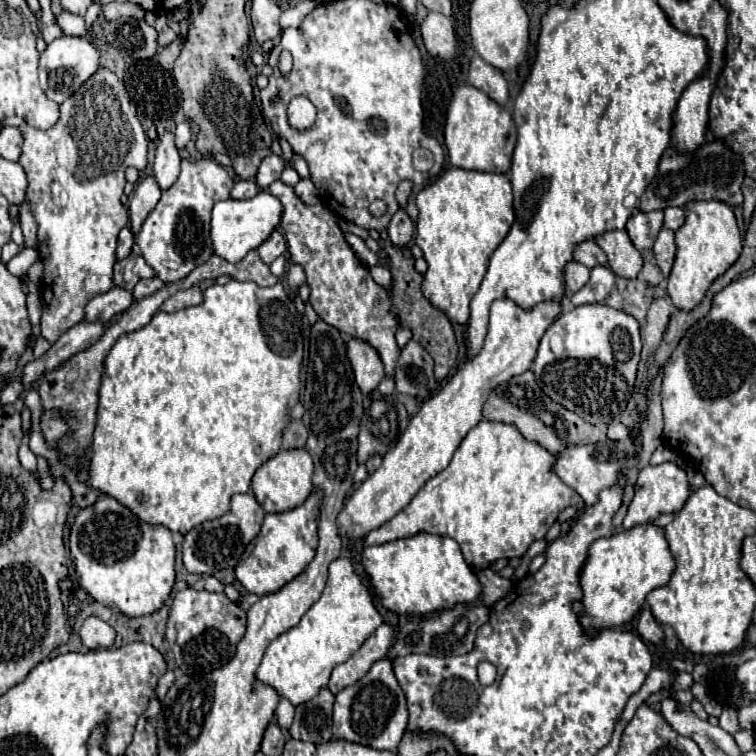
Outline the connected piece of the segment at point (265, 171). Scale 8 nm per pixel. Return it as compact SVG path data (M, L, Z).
M269 154L269 156L261 162L261 166L259 166L259 172L257 172L257 178L255 178L257 184L259 184L261 188L269 188L269 184L275 182L275 180L281 176L283 168L285 168L283 158L277 156L277 154Z

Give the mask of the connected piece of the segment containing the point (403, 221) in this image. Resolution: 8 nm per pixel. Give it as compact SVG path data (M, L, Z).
M399 210L397 214L393 214L387 230L389 230L389 238L391 238L391 242L395 246L407 246L411 242L411 238L413 238L415 224L405 214L405 210Z

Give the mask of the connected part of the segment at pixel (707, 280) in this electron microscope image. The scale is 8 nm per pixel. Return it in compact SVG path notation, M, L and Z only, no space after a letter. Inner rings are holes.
M691 200L683 206L683 210L685 224L675 230L677 254L667 278L667 292L677 308L693 310L703 300L713 280L739 258L743 238L733 208L721 200Z

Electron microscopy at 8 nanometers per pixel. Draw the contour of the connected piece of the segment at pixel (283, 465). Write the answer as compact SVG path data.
M281 450L273 458L269 458L265 464L261 464L251 480L251 490L257 498L257 502L263 506L265 512L287 512L297 506L301 506L309 494L313 492L311 486L313 476L313 460L309 452L305 450Z

